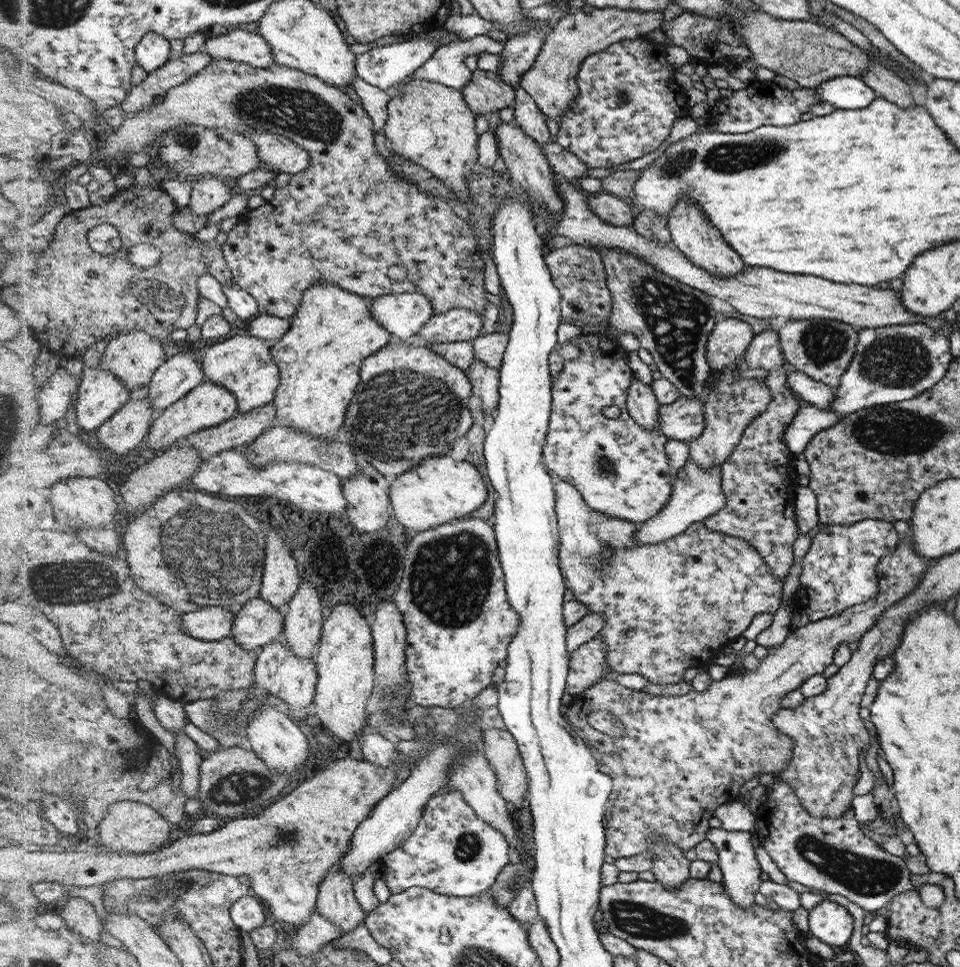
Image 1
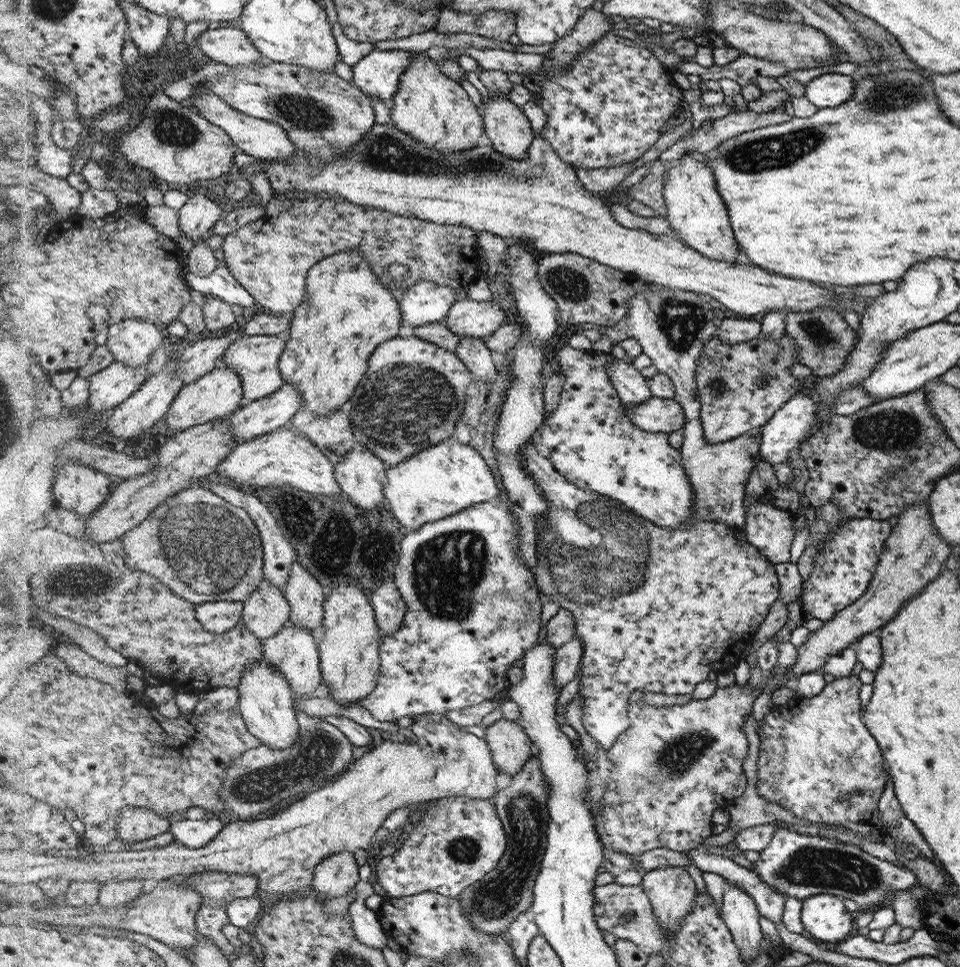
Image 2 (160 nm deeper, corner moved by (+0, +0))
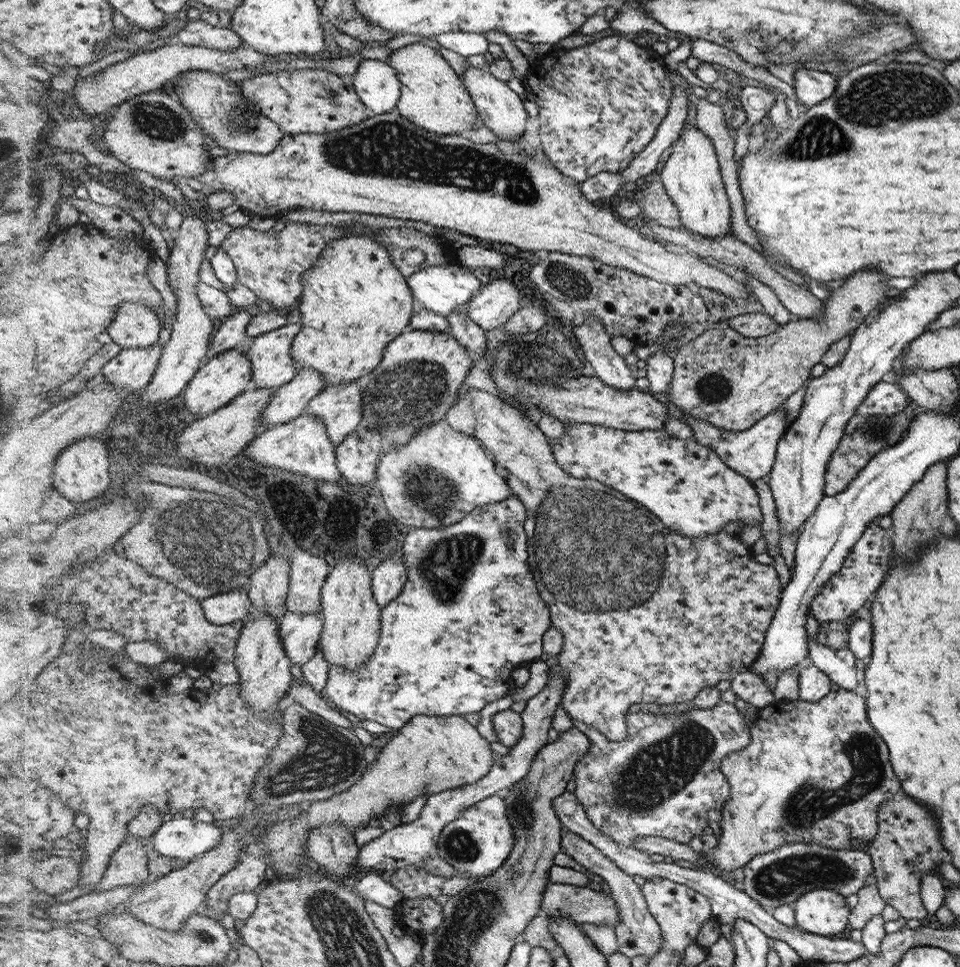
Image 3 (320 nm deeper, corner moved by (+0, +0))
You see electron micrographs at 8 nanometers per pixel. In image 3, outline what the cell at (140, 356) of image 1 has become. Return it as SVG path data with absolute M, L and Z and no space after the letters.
M138 301L125 302L109 328L113 342L122 349L152 348L162 334L162 313Z

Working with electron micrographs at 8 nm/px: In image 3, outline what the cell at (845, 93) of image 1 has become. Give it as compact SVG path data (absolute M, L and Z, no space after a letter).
M802 67L794 73L793 77L793 89L797 100L801 100L809 107L814 107L830 98L836 90L837 78L826 71Z

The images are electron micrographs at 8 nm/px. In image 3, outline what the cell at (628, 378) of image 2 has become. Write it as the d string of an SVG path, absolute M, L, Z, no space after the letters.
M571 315L573 334L575 335L581 349L584 350L584 358L586 359L586 368L591 371L591 374L603 381L610 388L620 390L636 389L636 374L632 373L630 367L625 362L625 358L619 356L612 348L612 336L606 330L606 327L601 323L600 318L596 315L589 317Z

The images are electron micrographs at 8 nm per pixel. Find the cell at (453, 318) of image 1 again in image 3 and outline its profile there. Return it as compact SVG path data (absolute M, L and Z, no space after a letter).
M506 278L493 279L482 285L464 306L468 316L484 332L506 324L520 308L521 290Z

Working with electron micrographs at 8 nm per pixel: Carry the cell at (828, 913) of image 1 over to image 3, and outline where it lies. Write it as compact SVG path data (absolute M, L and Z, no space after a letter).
M834 890L808 892L800 896L794 904L796 927L810 934L835 937L846 932L850 908L846 906L844 896Z

